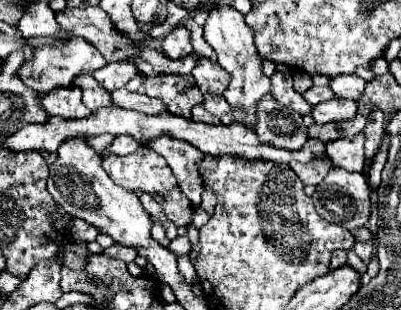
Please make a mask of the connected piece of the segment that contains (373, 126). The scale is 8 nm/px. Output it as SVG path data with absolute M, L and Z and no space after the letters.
M372 111L366 119L366 127L364 127L364 137L366 137L366 169L364 175L368 175L376 153L382 147L382 139L384 139L384 113Z

